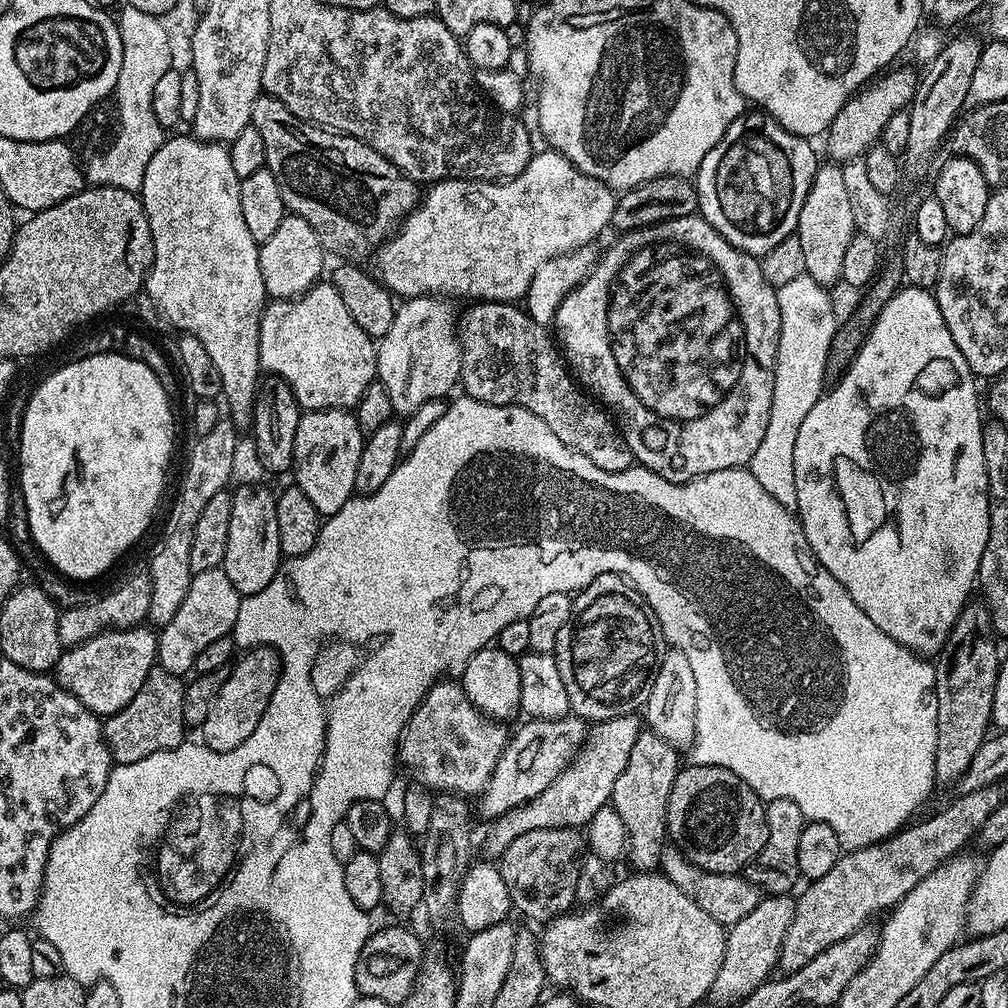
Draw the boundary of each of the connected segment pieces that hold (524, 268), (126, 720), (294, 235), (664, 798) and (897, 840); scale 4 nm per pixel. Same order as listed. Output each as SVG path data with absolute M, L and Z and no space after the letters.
M537 151L526 170L513 180L435 181L429 187L432 189L423 193L416 211L375 253L380 283L400 298L473 296L471 299L476 302L516 302L528 293L534 270L542 262L593 243L595 236L611 225L617 197L613 189L582 174L560 152L547 151Z
M159 666L152 668L150 674L146 674L146 682L142 682L142 690L138 690L122 710L103 721L104 740L116 764L133 764L150 754L165 752L185 743L186 725L182 718L185 687L181 677Z
M286 214L274 235L260 245L258 266L262 266L265 293L272 300L295 300L303 292L309 292L323 277L320 275L324 272L324 259L326 253L318 234L314 234L314 226L306 218Z
M641 731L634 742L634 750L630 750L630 762L626 762L626 770L622 770L622 774L618 774L618 782L614 782L610 803L618 810L622 822L626 822L628 852L637 873L659 869L660 855L666 847L670 790L682 767L682 761L676 756L679 756L677 749L658 738L656 732Z
M991 784L982 790L970 790L970 794L956 796L949 808L934 813L929 820L924 820L921 824L913 823L911 826L902 828L896 835L889 837L887 842L845 851L840 861L828 873L822 874L822 878L811 881L807 885L808 889L798 896L796 913L790 922L790 930L786 930L786 938L782 940L779 971L784 974L796 972L814 958L818 958L822 950L830 950L834 942L842 942L842 938L850 938L850 934L865 927L871 921L868 920L871 916L884 911L887 913L901 900L905 900L910 890L914 890L914 886L922 882L922 878L929 876L935 868L951 860L961 850L967 849L964 847L974 840L980 827L986 822L986 818L990 818L990 814L994 814L994 810L998 810L998 806L1005 803L1006 796L1002 789L1000 784Z

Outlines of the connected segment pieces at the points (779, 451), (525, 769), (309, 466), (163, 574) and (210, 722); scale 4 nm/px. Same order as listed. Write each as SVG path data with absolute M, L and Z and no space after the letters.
M807 274L786 282L778 289L778 310L781 314L778 358L774 374L774 402L770 406L770 423L766 426L766 438L758 445L758 451L747 469L758 480L758 486L786 508L795 509L794 490L794 438L802 426L806 414L826 391L824 376L828 369L828 354L838 327L836 312L832 309L829 289L814 282Z
M571 714L553 720L528 718L523 722L525 724L517 732L511 733L504 753L498 758L498 766L494 766L490 782L479 793L480 812L489 818L504 816L542 794L542 790L546 790L546 786L550 786L566 766L570 766L586 739L585 721Z
M319 408L317 412L305 411L298 422L298 434L294 434L294 454L292 455L291 471L296 472L295 487L302 490L302 494L306 494L306 498L310 498L310 502L314 502L314 506L320 511L321 517L327 518L333 516L338 510L342 510L342 506L346 506L346 502L351 500L356 492L356 475L358 474L358 458L362 458L362 446L364 445L365 433L361 432L355 415L351 411L342 408Z
M221 418L214 430L208 434L197 435L196 445L188 452L188 469L184 472L184 481L180 484L180 493L172 504L172 513L168 516L168 525L160 536L160 545L152 552L152 561L146 565L150 582L150 610L147 623L157 629L165 628L178 614L178 606L186 598L186 590L190 590L190 582L194 573L190 570L190 542L194 542L194 525L206 507L206 502L214 498L214 494L225 491L229 487L228 479L232 476L232 467L236 464L236 447L240 444L241 433L231 419Z
M250 648L243 655L240 661L237 659L231 665L232 673L229 671L225 675L222 686L210 706L210 714L206 714L202 744L212 754L234 750L242 746L242 742L246 742L250 734L254 734L262 714L266 714L266 706L280 677L280 656L273 648Z

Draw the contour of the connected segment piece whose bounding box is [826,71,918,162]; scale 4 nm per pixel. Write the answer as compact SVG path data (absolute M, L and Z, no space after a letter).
M891 72L883 75L879 81L862 88L845 102L842 110L838 110L826 133L828 152L832 155L829 157L833 161L843 162L863 157L864 153L879 141L886 122L890 122L894 114L905 111L911 105L912 95L915 94L918 83L917 73Z

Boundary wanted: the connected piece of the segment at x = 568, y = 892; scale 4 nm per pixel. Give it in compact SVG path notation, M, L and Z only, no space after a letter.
M543 828L530 830L530 834L518 834L498 857L498 867L502 878L506 878L513 909L541 922L547 921L550 914L569 911L577 903L578 876L585 852L585 837L571 828Z

